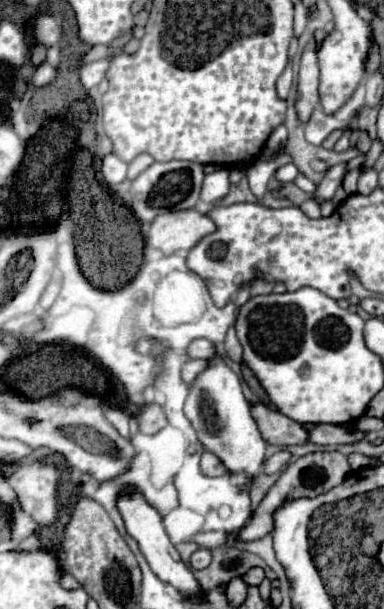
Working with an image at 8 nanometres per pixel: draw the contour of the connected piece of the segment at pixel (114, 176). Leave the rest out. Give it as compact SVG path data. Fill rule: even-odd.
M107 154L107 156L103 158L101 172L103 172L103 176L105 176L105 182L107 182L109 186L115 186L115 184L123 182L125 176L127 176L127 162L119 160L115 154Z

